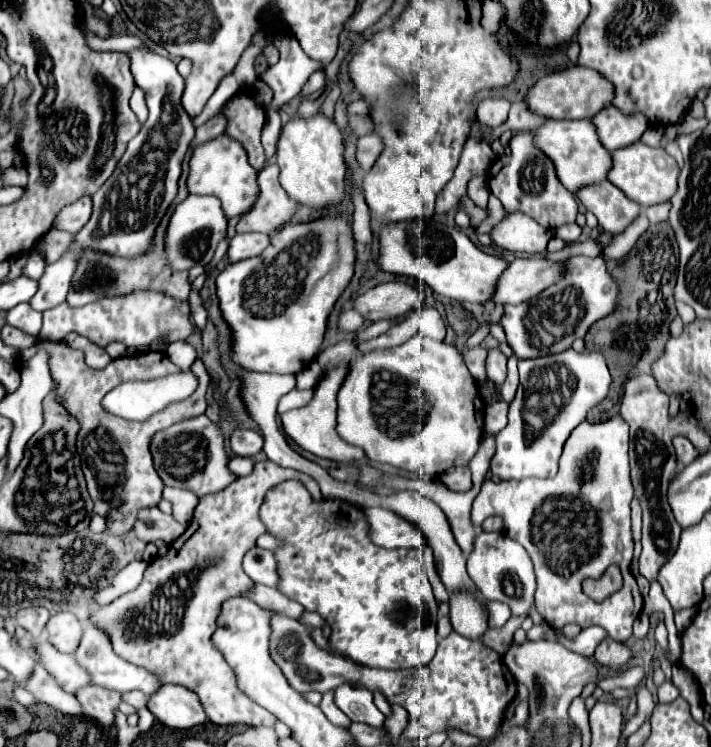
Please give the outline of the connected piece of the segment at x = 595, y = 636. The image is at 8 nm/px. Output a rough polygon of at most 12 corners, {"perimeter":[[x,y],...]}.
{"perimeter":[[590,626],[574,640],[564,640],[558,630],[548,632],[546,640],[568,646],[590,658],[606,636],[604,628]]}

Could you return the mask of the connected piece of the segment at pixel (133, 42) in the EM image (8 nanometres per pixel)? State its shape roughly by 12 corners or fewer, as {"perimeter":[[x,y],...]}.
{"perimeter":[[88,36],[88,44],[96,50],[148,50],[136,36],[114,36],[112,40],[96,40]]}

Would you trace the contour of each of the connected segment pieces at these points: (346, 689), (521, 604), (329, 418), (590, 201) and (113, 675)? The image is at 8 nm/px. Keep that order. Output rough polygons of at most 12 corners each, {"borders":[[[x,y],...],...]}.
{"borders":[[[346,684],[334,702],[352,722],[380,728],[386,716],[372,692]],[[478,532],[468,576],[486,600],[528,614],[534,570],[504,532]],[[346,368],[328,372],[308,406],[282,416],[306,452],[336,464],[366,454],[336,432],[336,392]],[[612,182],[576,198],[600,228],[622,234],[642,212]],[[88,624],[74,652],[92,682],[152,696],[162,682],[112,650],[106,630]]]}

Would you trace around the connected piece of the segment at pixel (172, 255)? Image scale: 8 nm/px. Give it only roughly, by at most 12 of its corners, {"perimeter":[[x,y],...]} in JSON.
{"perimeter":[[214,196],[176,206],[164,238],[172,272],[210,264],[226,236]]}

